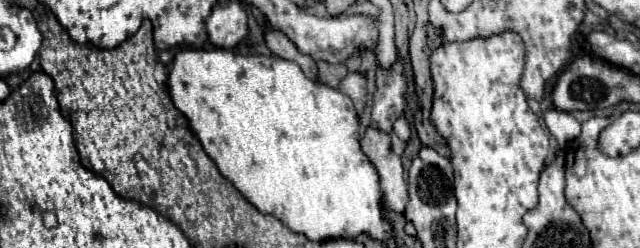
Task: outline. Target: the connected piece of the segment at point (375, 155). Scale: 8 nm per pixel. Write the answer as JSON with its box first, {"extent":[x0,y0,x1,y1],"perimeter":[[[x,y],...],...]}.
{"extent":[362,125,408,213],"perimeter":[[[370,125],[362,139],[362,151],[378,169],[380,185],[384,191],[384,207],[402,213],[408,205],[408,183],[404,179],[400,157],[390,149],[390,133]]]}

